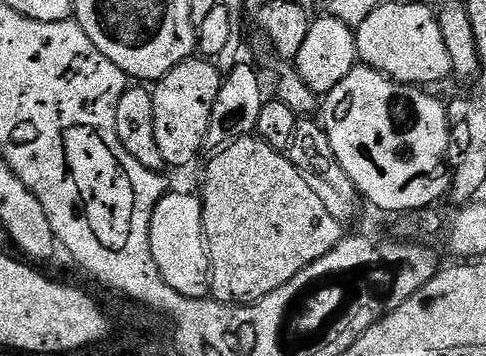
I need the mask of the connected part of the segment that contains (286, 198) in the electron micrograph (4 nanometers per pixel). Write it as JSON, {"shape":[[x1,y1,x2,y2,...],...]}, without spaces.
{"shape":[[248,136,228,142,216,154,219,155,208,164,207,171,203,174,201,197,203,199,203,234,207,238,207,255,211,257,211,294,218,301,228,304,258,302,259,299,269,296,269,292,277,292,277,288,289,284,289,280,293,280,293,276,297,276,297,272,301,272,305,268,309,268,309,264,321,260,321,256,325,256,334,246,343,241,345,237,344,223,336,219,329,212,329,208,325,208,321,196,317,196,317,192,313,192,313,188,309,188,309,180,305,180,299,167,293,165,290,157,284,151,275,150,258,136]]}

